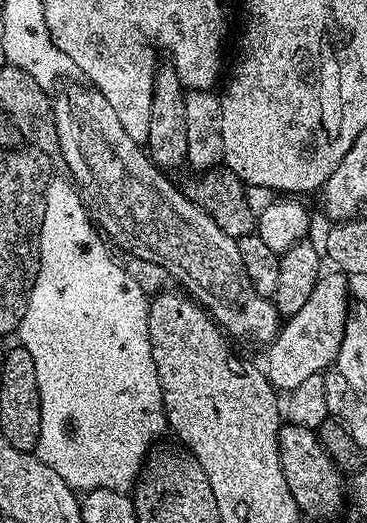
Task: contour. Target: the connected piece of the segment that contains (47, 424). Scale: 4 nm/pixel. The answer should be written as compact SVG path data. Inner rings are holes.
M51 179L50 185L46 187L44 222L40 230L38 273L28 298L28 310L24 310L24 318L16 333L17 339L22 339L19 340L21 347L26 348L28 354L32 354L32 362L36 362L36 382L40 385L40 438L36 455L39 460L52 466L52 470L56 470L56 474L64 478L69 488L79 493L91 492L93 488L111 488L120 492L129 489L137 481L144 467L144 461L151 455L150 444L156 443L162 435L167 435L168 432L166 405L162 403L162 387L156 370L156 362L152 358L152 342L148 334L150 300L147 292L140 290L140 286L132 282L132 278L123 270L121 263L110 257L110 252L106 249L107 241L100 235L95 221L82 202L77 187L69 179L66 180Z

